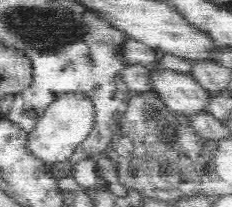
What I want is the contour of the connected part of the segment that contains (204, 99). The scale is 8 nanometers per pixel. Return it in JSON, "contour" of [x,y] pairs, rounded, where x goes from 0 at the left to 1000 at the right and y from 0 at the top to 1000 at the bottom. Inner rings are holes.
{"contour":[[[767,343],[664,348],[664,435],[750,551],[845,570],[879,541],[914,493],[918,454],[815,353]]]}

